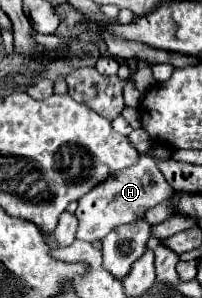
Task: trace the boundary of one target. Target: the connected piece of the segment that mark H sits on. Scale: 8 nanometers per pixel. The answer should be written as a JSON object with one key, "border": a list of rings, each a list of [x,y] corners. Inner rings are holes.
{"border":[[[141,153],[137,163],[119,169],[117,173],[111,173],[111,177],[103,179],[99,185],[95,185],[87,195],[79,199],[79,207],[75,211],[79,219],[79,229],[77,229],[77,239],[81,241],[101,241],[111,229],[123,225],[123,223],[133,223],[145,215],[147,209],[155,207],[163,199],[171,197],[175,191],[159,171],[155,159],[147,153]]]}

